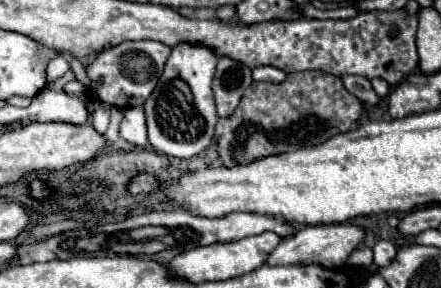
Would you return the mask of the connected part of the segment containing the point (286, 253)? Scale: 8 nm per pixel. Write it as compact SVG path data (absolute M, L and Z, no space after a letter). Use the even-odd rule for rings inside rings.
M321 224L321 226L303 226L293 236L285 238L267 258L271 266L291 266L291 264L321 264L325 268L341 268L349 254L365 240L365 230L355 224Z

